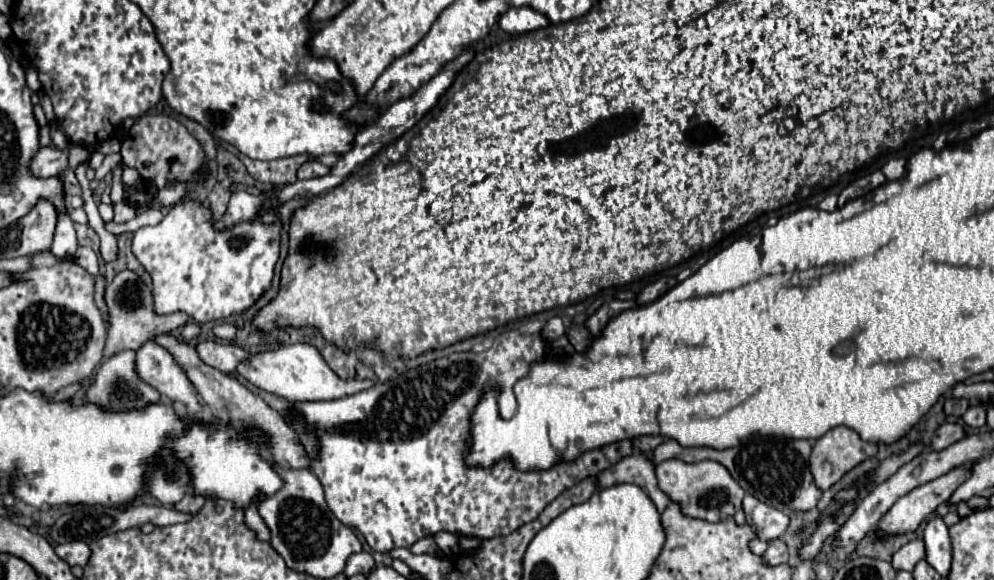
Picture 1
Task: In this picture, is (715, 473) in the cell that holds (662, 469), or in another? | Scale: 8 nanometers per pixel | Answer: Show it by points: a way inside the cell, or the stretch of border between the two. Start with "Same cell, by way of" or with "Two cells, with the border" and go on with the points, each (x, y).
Same cell, by way of (689, 470)

